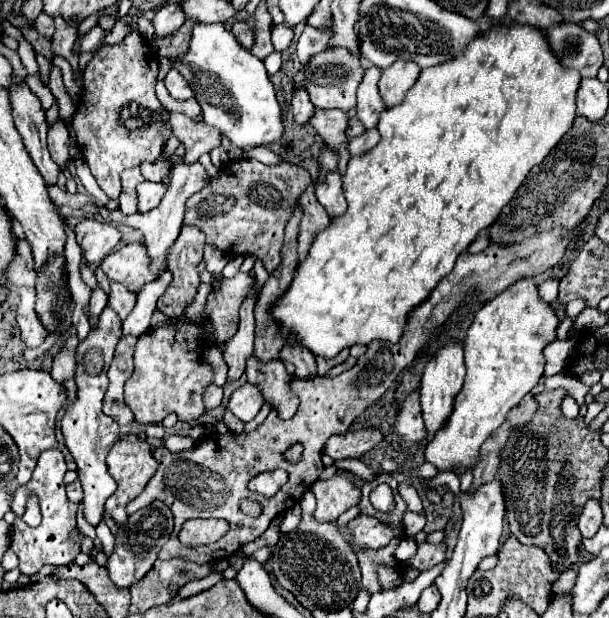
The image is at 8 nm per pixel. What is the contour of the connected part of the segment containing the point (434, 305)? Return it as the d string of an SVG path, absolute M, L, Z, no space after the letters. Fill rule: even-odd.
M584 218L576 228L550 228L546 232L538 232L518 244L490 244L484 252L470 254L462 252L456 260L454 270L444 276L430 298L422 302L418 308L414 308L408 316L408 324L404 328L404 334L398 344L390 342L372 342L368 346L368 352L358 358L356 366L342 372L336 378L312 378L312 380L294 380L292 390L300 398L300 408L294 418L280 420L274 412L268 414L262 426L258 426L250 434L232 434L226 436L208 436L206 440L200 440L194 444L192 450L174 454L166 446L160 446L154 450L154 458L158 462L158 472L148 482L146 490L138 496L138 500L128 504L128 514L134 514L136 510L152 504L154 500L162 500L174 516L174 532L170 540L162 546L158 552L160 560L168 558L186 558L196 564L208 564L216 562L220 558L232 556L236 550L240 550L244 544L260 538L264 530L270 526L270 522L298 504L302 494L312 488L312 484L318 480L318 474L322 470L320 454L324 442L334 434L344 434L348 426L358 418L368 406L372 406L396 380L396 376L414 360L420 346L430 338L430 332L442 324L448 314L462 304L462 296L472 290L480 290L482 300L492 300L496 294L504 292L508 286L522 278L530 278L536 274L542 274L550 268L554 268L570 242L584 230L588 224L588 218ZM300 442L304 446L302 458L292 464L284 458L284 452ZM276 468L284 468L288 472L288 482L284 488L280 488L272 498L266 498L262 494L254 494L248 490L248 482L262 474ZM242 498L250 498L262 504L262 514L258 518L246 516L240 512L238 504ZM192 518L222 518L230 524L230 530L214 544L198 546L198 548L186 548L178 540L178 532L186 520Z

